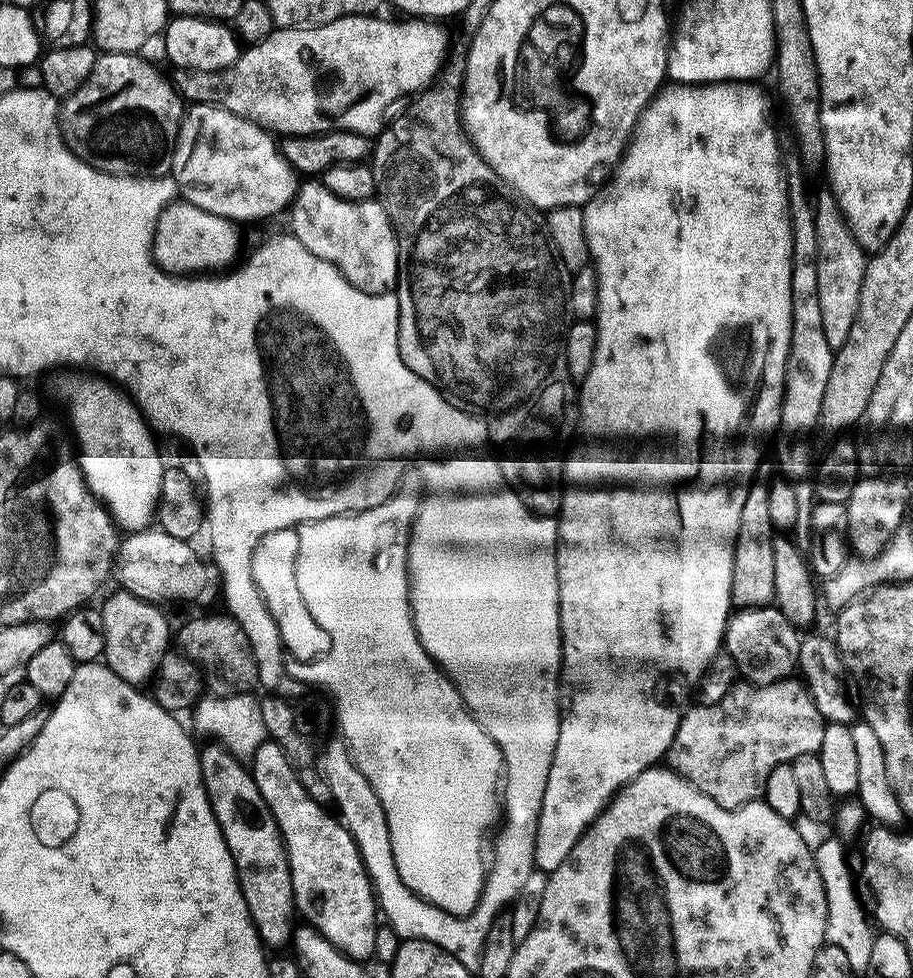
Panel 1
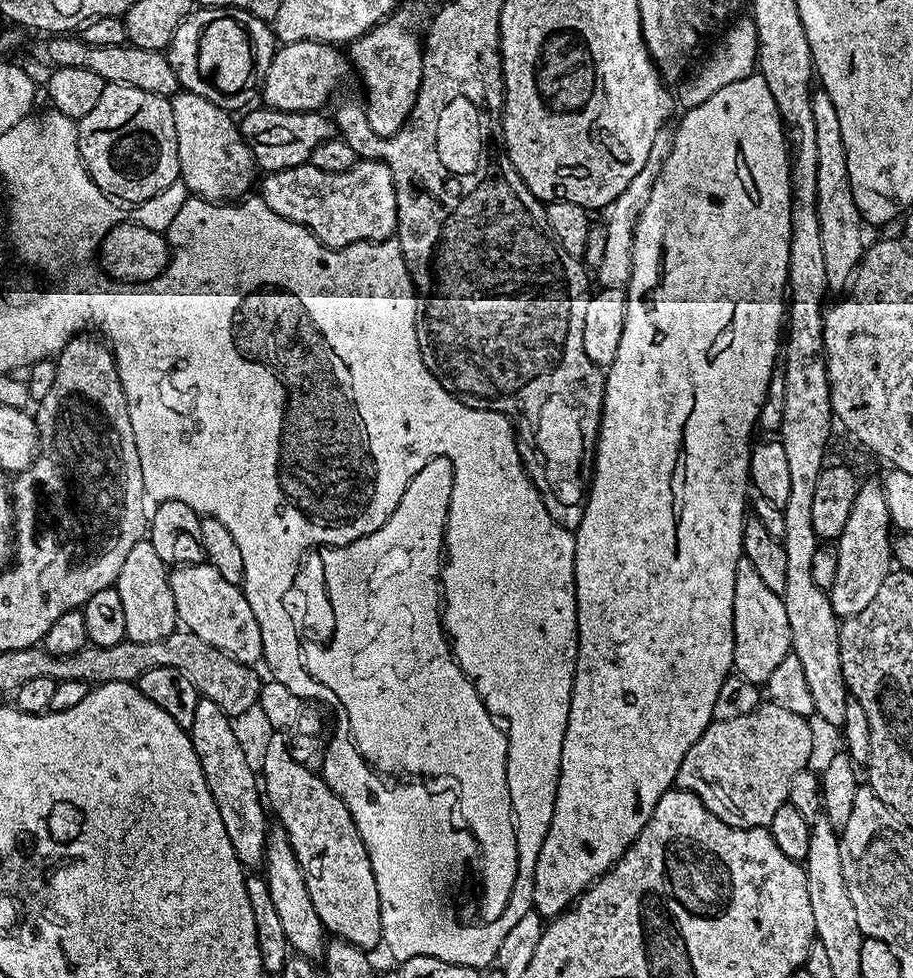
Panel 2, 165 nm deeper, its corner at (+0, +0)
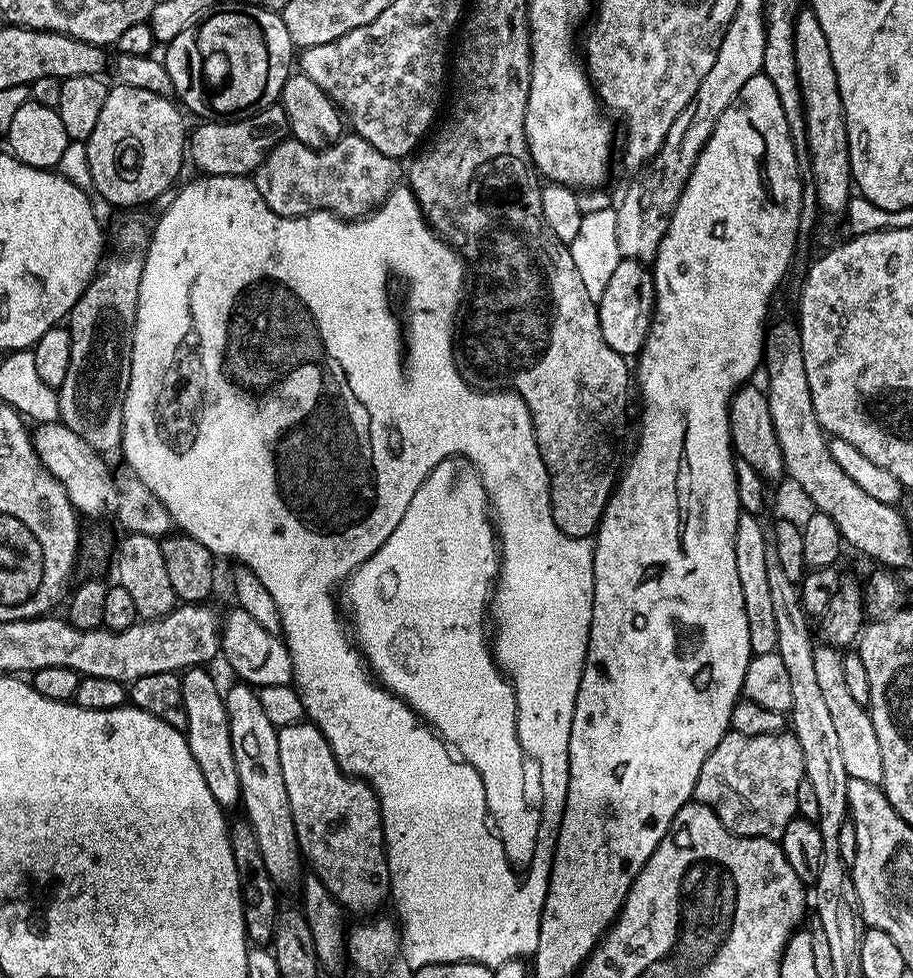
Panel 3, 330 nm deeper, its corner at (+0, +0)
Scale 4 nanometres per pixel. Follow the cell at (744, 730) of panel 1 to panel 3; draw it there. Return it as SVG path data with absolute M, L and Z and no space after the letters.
M729 731L702 762L695 799L708 804L734 836L779 838L790 821L797 819L800 784L805 783L802 746L791 731L747 736Z

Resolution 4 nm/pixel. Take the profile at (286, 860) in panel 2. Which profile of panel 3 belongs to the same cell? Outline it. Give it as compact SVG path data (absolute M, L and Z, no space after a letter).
M245 682L236 684L226 688L223 697L234 750L234 766L238 770L240 804L246 812L249 826L254 830L254 838L258 838L258 850L269 879L277 885L288 884L302 865L302 853L286 794L286 782L282 778L282 758L278 758L278 728L270 722L270 718L266 718L259 691Z

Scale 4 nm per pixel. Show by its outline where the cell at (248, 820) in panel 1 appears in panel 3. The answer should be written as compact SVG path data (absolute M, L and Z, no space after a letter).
M193 666L180 676L182 702L188 719L186 735L190 754L194 754L194 762L198 762L202 778L206 778L206 786L210 786L210 794L214 794L221 808L231 810L240 804L238 770L234 766L234 750L230 742L230 726L222 688L216 685L215 678L208 670L204 666Z

